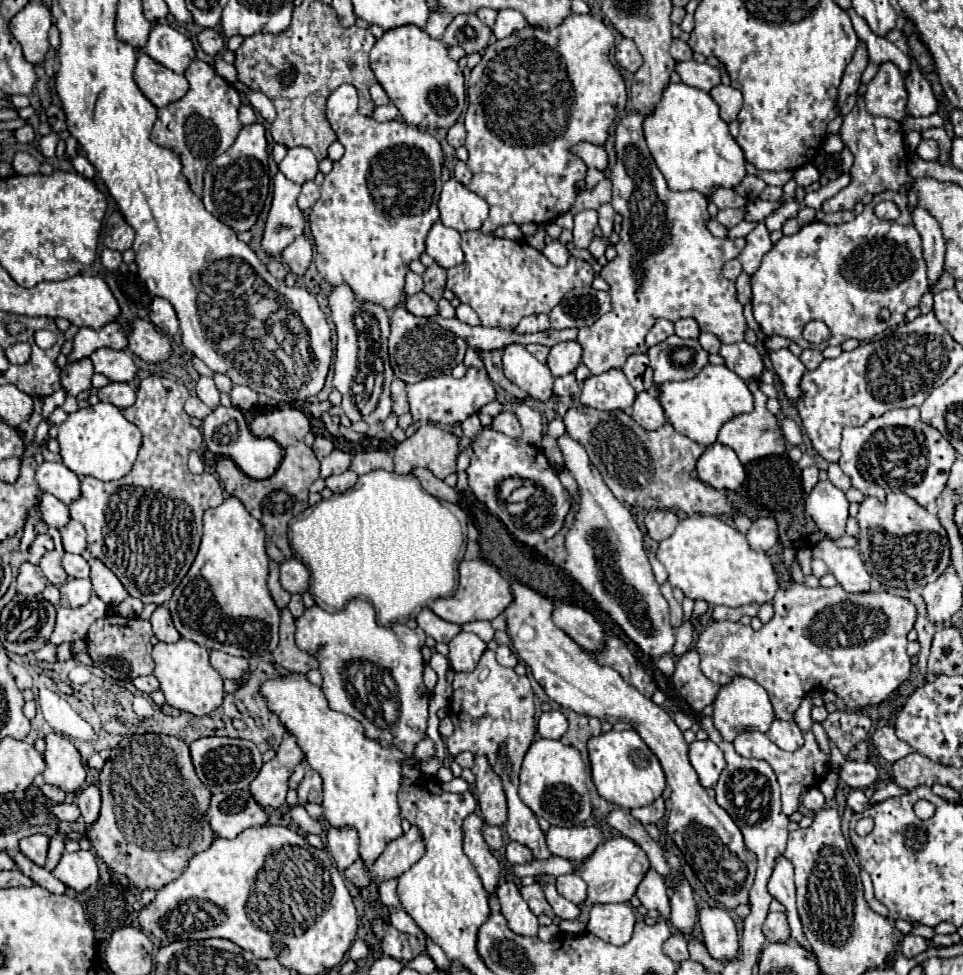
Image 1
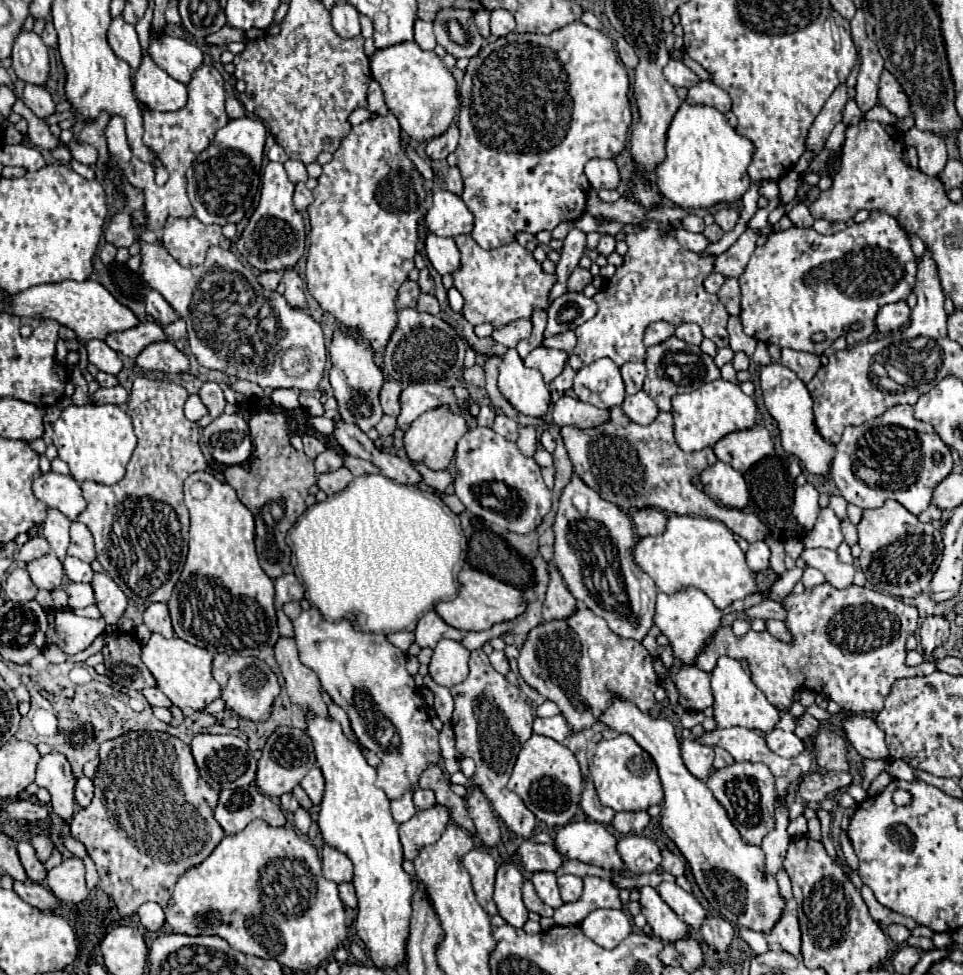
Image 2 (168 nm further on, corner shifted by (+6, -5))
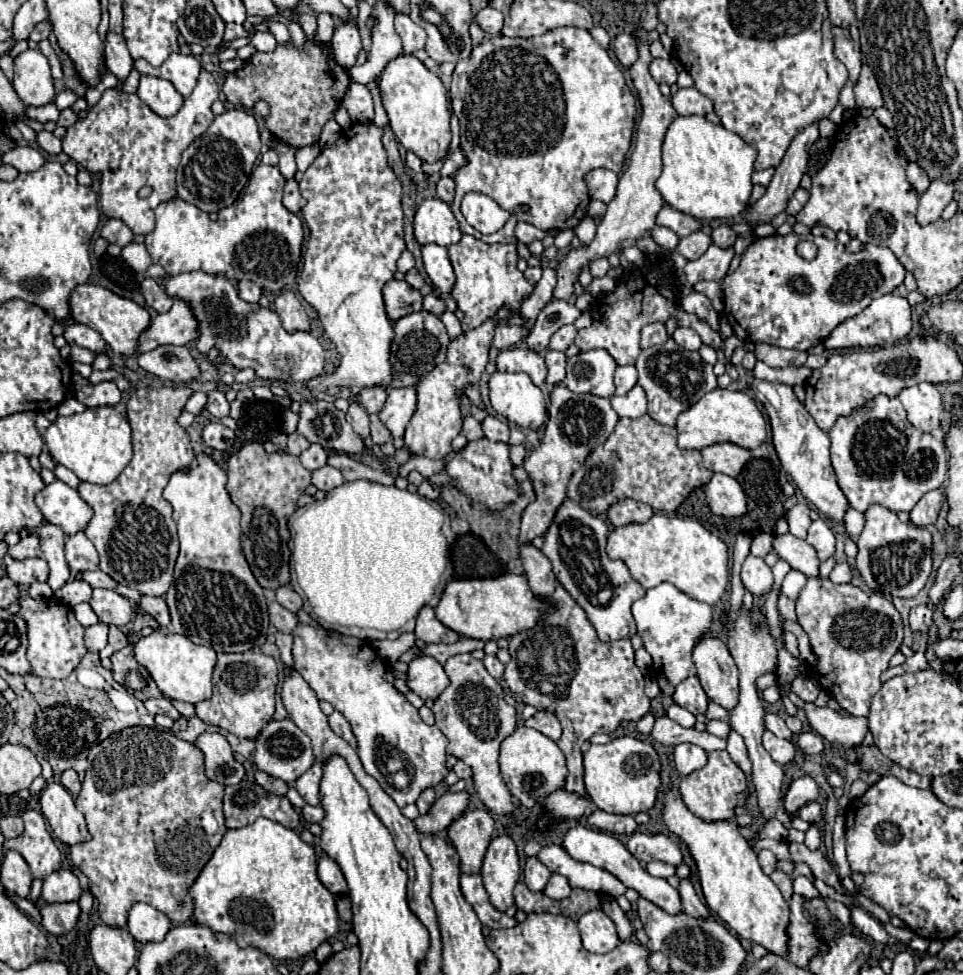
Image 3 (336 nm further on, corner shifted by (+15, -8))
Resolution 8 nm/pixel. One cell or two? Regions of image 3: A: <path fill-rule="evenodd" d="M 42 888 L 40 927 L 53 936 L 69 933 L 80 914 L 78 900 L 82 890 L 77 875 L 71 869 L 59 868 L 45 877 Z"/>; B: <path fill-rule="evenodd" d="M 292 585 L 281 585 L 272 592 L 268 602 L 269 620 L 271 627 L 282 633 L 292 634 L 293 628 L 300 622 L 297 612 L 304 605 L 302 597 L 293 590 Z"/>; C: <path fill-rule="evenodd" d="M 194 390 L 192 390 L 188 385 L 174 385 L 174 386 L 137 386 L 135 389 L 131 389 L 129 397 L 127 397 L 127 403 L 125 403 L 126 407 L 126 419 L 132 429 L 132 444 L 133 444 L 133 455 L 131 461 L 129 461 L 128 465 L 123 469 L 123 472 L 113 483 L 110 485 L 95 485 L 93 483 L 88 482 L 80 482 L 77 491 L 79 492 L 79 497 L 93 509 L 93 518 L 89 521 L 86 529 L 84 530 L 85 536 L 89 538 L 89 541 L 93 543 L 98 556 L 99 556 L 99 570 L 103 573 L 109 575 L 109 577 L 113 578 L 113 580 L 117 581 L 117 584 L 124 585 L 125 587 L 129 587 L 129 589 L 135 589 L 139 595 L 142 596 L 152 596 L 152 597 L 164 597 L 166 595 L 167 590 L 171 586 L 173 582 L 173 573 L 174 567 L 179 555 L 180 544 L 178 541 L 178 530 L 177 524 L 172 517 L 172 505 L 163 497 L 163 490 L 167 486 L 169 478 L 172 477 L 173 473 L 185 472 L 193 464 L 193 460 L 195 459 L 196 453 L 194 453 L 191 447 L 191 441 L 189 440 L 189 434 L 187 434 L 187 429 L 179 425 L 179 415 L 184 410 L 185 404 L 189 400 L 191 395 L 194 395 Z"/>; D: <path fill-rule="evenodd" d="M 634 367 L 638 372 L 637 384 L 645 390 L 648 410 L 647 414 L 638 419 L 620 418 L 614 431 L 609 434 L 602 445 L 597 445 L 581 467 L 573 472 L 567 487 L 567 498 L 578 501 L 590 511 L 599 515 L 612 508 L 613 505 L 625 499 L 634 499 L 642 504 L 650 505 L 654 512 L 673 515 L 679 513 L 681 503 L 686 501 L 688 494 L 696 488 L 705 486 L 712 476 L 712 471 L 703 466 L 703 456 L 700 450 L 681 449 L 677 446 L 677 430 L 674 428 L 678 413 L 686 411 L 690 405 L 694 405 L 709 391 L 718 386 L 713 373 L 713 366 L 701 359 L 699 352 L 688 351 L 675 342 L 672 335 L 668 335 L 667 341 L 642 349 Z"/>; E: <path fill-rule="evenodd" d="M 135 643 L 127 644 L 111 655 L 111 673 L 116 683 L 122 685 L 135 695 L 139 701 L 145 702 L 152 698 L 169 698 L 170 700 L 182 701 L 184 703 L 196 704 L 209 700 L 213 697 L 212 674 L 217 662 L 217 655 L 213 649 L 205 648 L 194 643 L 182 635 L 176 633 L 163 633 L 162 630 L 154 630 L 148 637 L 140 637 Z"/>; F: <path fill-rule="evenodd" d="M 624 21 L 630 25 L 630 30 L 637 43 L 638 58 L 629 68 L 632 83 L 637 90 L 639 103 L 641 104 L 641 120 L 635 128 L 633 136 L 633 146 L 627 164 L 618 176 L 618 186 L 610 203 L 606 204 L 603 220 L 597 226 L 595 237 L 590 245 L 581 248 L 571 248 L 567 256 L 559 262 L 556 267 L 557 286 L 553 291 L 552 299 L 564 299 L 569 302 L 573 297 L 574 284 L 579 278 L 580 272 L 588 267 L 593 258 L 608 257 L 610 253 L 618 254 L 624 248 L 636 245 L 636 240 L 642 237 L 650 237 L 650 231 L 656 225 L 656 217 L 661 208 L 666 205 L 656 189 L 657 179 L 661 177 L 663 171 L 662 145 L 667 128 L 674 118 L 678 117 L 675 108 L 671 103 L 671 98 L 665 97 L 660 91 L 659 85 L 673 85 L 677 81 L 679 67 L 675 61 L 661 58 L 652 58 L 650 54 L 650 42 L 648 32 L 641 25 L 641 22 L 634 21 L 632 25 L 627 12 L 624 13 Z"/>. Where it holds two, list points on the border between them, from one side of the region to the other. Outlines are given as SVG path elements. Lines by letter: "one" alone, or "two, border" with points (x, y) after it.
A: two, border (41, 902), (59, 902), (77, 902)
B: two, border (271, 598), (283, 606), (295, 614)
C: one
D: two, border (647, 414), (658, 422), (673, 427)
E: two, border (134, 645), (134, 658), (150, 674), (158, 690), (163, 695)
F: two, border (653, 58), (648, 66), (648, 70), (658, 85)

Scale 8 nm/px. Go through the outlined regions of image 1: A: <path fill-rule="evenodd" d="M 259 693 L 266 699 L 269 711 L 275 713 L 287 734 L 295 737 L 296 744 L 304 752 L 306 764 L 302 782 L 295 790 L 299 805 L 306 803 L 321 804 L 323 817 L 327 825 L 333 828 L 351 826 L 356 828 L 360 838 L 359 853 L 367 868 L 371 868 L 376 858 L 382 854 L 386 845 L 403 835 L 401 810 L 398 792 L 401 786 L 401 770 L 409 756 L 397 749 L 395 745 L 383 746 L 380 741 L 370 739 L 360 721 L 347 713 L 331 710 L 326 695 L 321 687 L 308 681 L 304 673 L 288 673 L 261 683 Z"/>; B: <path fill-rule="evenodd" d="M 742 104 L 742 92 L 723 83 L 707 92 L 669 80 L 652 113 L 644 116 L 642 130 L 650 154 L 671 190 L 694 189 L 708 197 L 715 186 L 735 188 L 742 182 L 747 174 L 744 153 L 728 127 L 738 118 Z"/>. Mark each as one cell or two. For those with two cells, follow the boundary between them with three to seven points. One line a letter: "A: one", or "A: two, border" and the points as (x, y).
A: two, border (306, 765), (313, 768), (321, 779), (321, 804)
B: two, border (709, 92), (709, 96), (718, 107), (718, 115), (727, 124)

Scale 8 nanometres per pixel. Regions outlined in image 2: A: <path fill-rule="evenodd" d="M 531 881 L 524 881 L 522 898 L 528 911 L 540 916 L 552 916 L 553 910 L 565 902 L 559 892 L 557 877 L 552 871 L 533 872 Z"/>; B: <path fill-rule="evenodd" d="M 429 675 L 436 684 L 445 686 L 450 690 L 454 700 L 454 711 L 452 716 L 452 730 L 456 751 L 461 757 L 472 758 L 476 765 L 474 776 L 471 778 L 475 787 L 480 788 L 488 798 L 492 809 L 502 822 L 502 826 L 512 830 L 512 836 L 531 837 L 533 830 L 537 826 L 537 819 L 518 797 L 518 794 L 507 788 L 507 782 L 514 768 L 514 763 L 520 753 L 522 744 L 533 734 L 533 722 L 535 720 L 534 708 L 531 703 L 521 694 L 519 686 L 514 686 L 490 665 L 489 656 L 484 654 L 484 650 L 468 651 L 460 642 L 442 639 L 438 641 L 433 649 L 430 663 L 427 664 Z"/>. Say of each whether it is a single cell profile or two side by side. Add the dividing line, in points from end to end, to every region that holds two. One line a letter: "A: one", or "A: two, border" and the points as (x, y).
A: two, border (531, 881), (537, 895), (553, 909)
B: two, border (470, 651), (467, 675), (449, 689)

